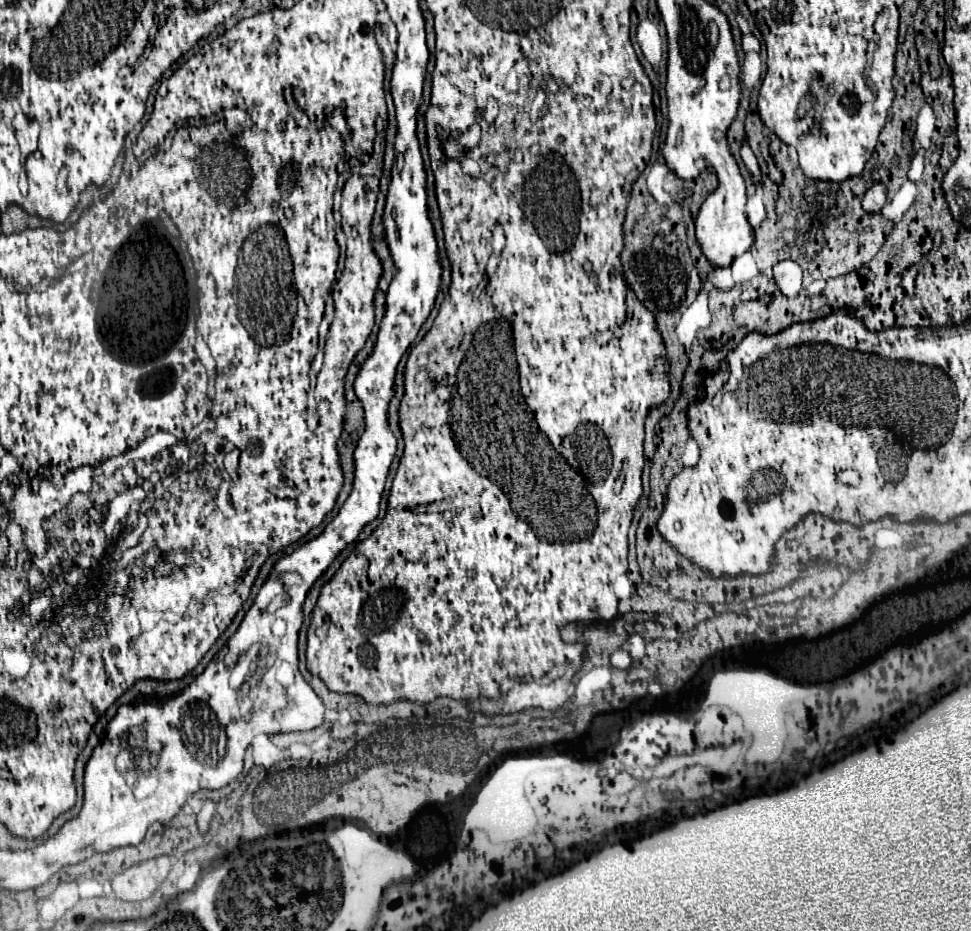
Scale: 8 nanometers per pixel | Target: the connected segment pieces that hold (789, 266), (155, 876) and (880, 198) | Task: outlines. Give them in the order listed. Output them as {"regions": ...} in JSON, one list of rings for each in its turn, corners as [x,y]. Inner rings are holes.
{"regions":[[[[780,261],[774,265],[774,281],[786,297],[796,297],[802,289],[802,269],[796,261]]],[[[162,855],[144,863],[132,865],[112,879],[114,895],[124,901],[140,901],[150,897],[170,873],[170,857]],[[146,887],[146,889],[142,889]]],[[[876,183],[872,189],[866,191],[862,207],[868,213],[876,213],[876,211],[880,211],[884,207],[884,203],[886,203],[886,191],[884,191],[884,187],[880,183]]]]}

